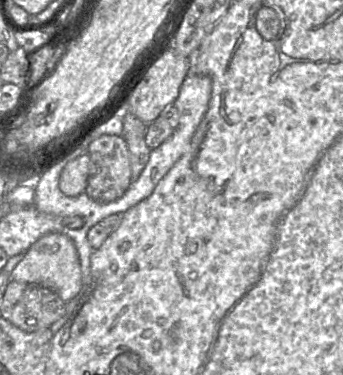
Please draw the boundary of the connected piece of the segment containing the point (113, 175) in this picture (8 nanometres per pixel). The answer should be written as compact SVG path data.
M102 135L88 147L90 157L86 194L106 204L121 198L131 184L128 145L122 136Z

